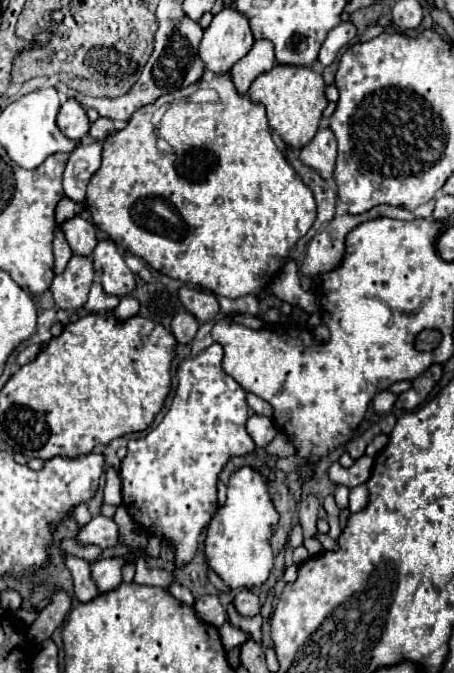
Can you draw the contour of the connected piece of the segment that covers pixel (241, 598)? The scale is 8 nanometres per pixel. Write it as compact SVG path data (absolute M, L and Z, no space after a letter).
M241 589L239 593L235 593L233 605L235 605L235 609L237 609L241 615L245 615L245 617L255 617L255 615L259 615L259 611L261 611L259 597L257 597L251 589Z

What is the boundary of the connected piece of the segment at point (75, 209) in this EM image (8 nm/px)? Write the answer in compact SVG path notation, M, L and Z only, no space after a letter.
M63 197L63 199L59 201L57 209L55 209L55 219L57 219L57 223L61 225L65 219L69 219L69 217L81 213L81 209L83 209L81 205L77 205L75 201L71 201L69 197Z

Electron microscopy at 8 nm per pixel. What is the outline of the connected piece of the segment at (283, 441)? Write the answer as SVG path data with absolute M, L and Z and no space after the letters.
M279 433L279 435L265 447L265 453L267 453L267 455L277 455L277 457L291 457L291 455L295 455L295 447L293 447L293 443L289 441L287 435Z

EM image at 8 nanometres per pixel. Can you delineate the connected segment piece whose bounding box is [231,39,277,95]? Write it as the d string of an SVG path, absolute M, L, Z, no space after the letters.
M259 39L255 41L253 49L231 67L231 77L235 83L235 89L245 95L249 91L249 85L253 79L269 69L273 69L277 61L273 59L273 43L269 39Z

